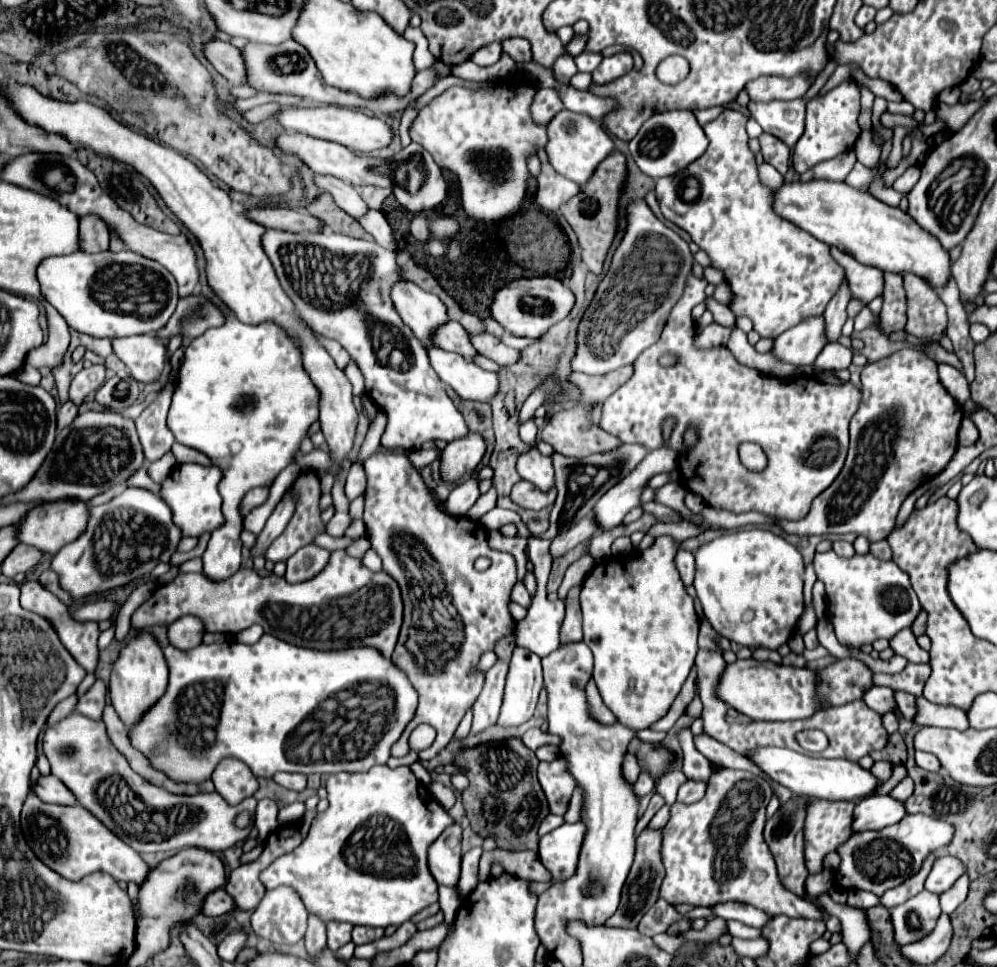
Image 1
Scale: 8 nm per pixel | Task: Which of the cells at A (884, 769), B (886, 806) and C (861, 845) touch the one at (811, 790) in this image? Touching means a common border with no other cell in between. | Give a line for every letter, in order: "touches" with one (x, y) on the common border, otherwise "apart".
A: touches (874, 776)
B: touches (863, 797)
C: apart

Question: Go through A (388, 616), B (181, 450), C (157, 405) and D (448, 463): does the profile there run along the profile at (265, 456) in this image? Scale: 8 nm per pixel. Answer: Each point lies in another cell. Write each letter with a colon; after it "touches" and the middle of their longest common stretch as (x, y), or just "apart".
A: touches (220, 581)
B: touches (196, 449)
C: touches (168, 426)
D: apart

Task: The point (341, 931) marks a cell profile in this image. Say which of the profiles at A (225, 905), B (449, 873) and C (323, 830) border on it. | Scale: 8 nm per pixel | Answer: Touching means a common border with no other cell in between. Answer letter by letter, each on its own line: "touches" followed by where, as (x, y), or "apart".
A: apart
B: apart
C: touches (341, 921)

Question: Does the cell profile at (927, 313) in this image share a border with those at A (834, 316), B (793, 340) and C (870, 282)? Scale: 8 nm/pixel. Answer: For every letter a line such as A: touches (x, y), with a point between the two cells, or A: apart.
A: apart
B: apart
C: apart

